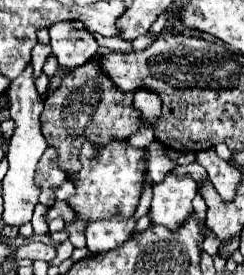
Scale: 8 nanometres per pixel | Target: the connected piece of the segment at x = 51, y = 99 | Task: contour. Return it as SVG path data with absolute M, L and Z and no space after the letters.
M86 62L78 66L70 76L66 76L58 90L54 90L44 100L42 112L42 134L58 154L58 166L64 172L78 174L82 162L78 152L84 142L96 142L108 146L112 140L128 140L138 130L140 118L132 110L132 94L120 92L106 74L102 74L96 62Z

